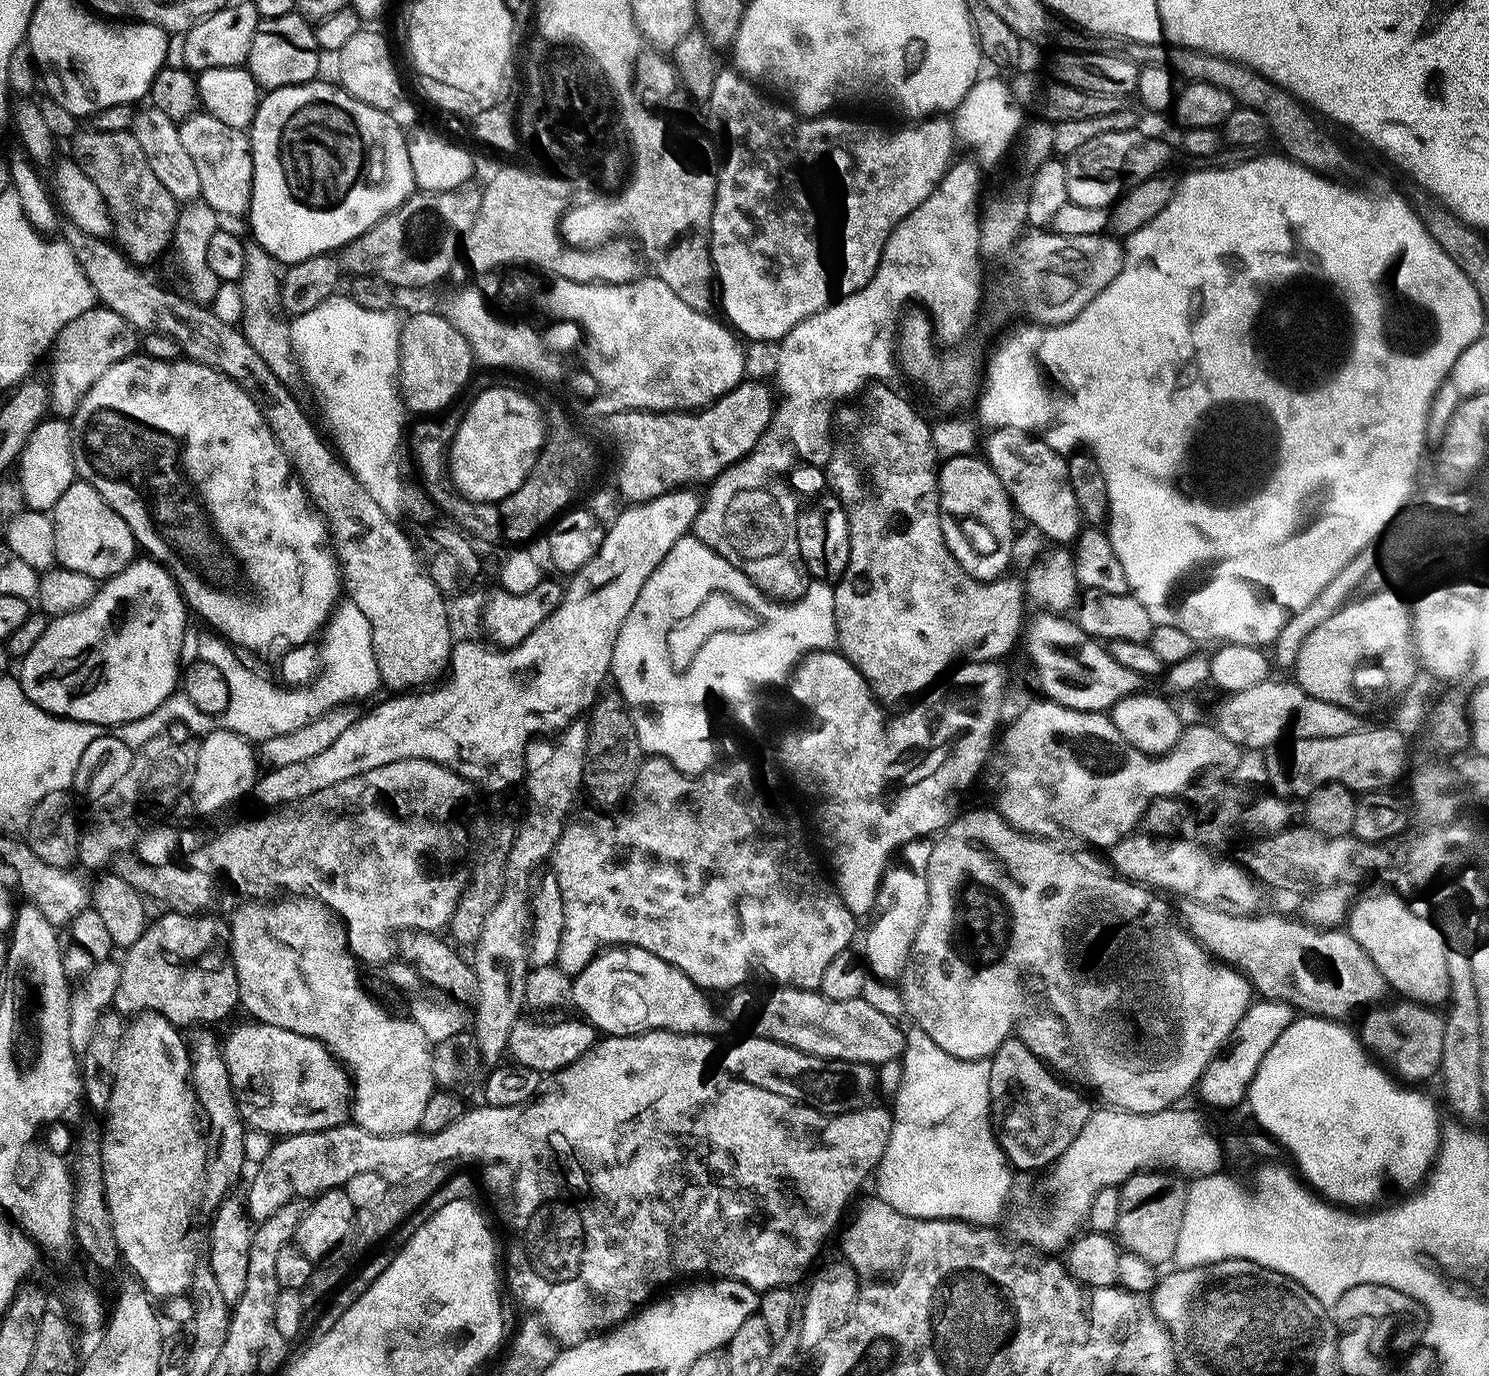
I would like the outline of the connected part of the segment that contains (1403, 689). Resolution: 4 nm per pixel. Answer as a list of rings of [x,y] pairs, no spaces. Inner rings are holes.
[[[1392,590],[1368,594],[1364,598],[1356,598],[1345,604],[1340,612],[1306,638],[1296,656],[1294,669],[1295,683],[1310,698],[1347,708],[1355,714],[1372,712],[1405,695],[1418,673],[1418,661],[1413,655],[1412,646],[1412,613],[1406,600],[1404,604],[1403,598]]]

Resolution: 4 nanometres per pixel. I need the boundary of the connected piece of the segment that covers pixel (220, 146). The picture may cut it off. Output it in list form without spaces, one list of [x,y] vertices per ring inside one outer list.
[[[197,114],[180,124],[182,146],[186,146],[186,154],[194,158],[194,166],[198,169],[198,178],[202,178],[200,195],[203,203],[208,204],[221,217],[244,216],[250,212],[252,187],[254,186],[254,158],[252,157],[252,141],[247,131],[240,131],[234,126],[226,126],[218,118],[209,114]]]

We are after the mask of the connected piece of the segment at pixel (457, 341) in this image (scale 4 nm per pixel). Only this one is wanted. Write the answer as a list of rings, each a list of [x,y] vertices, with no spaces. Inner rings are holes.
[[[420,312],[404,326],[400,343],[400,390],[405,405],[416,412],[440,412],[456,400],[456,395],[472,376],[474,357],[468,339],[448,321],[447,316]]]

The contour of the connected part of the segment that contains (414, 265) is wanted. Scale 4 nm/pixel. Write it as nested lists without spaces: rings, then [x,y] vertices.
[[[463,188],[456,192],[441,192],[441,193],[421,193],[413,195],[412,199],[404,203],[397,212],[389,214],[382,222],[378,222],[372,227],[369,232],[362,234],[356,241],[349,244],[346,249],[346,268],[349,273],[353,272],[353,277],[359,278],[361,276],[378,276],[380,279],[390,282],[392,287],[397,290],[403,290],[403,288],[428,288],[436,285],[442,281],[454,268],[458,258],[460,259],[463,249],[463,244],[473,230],[474,224],[477,221],[478,214],[481,210],[481,202],[483,200],[483,193],[477,189],[470,190],[471,188]]]

